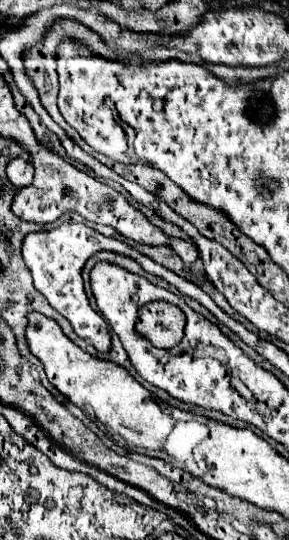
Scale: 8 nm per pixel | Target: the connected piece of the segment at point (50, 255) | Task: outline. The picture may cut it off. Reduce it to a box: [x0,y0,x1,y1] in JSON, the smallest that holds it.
[22,224,262,354]

